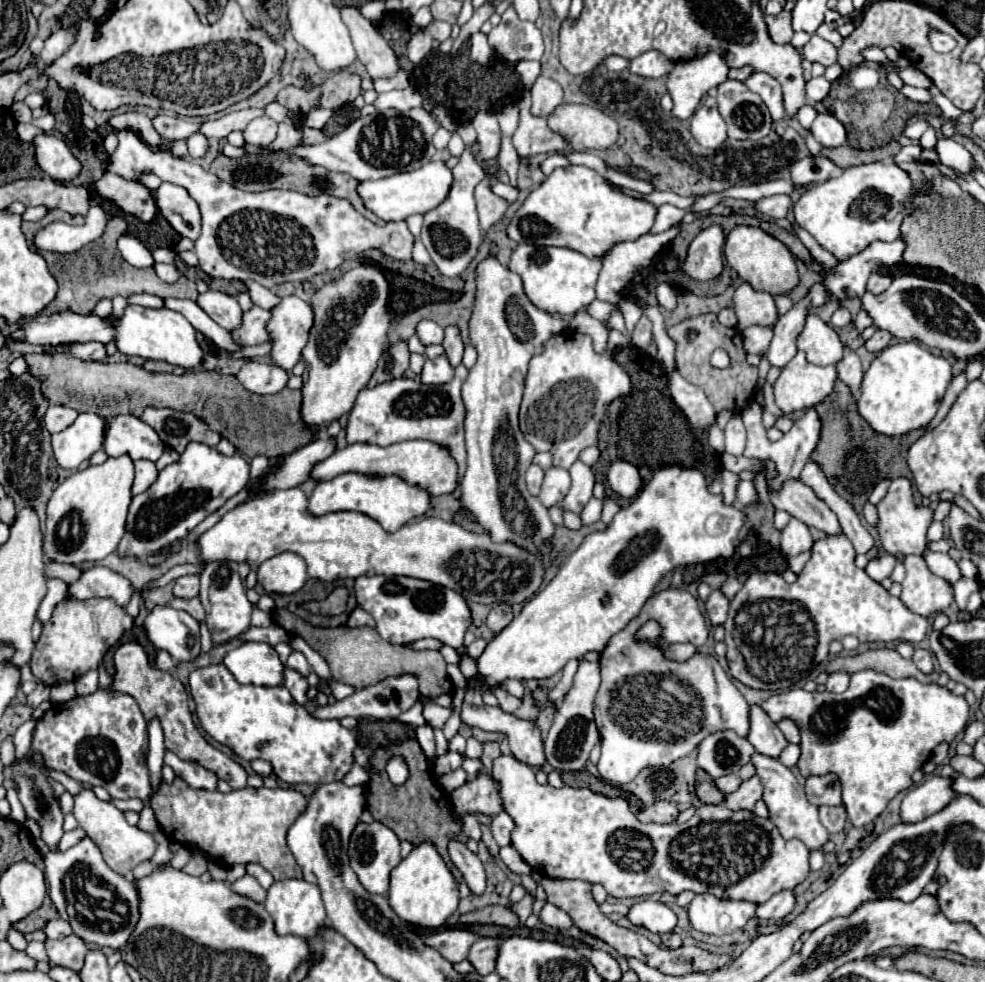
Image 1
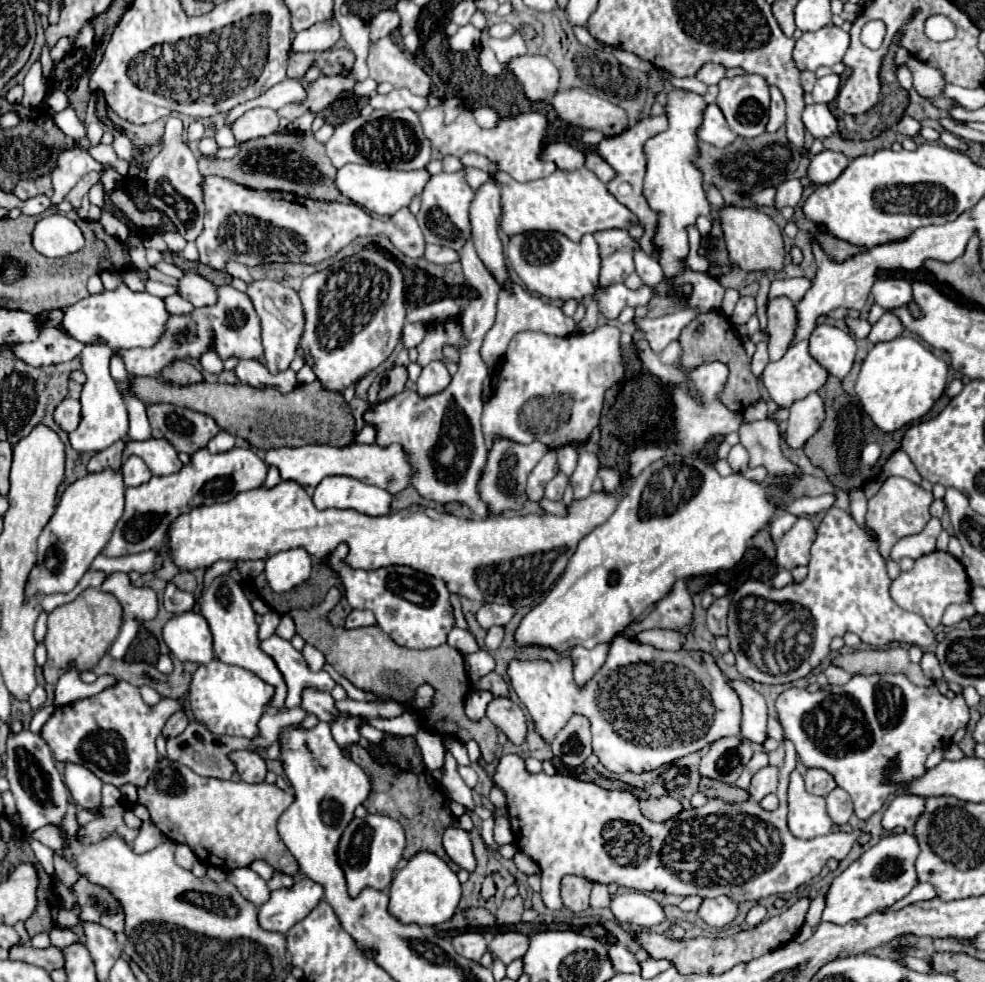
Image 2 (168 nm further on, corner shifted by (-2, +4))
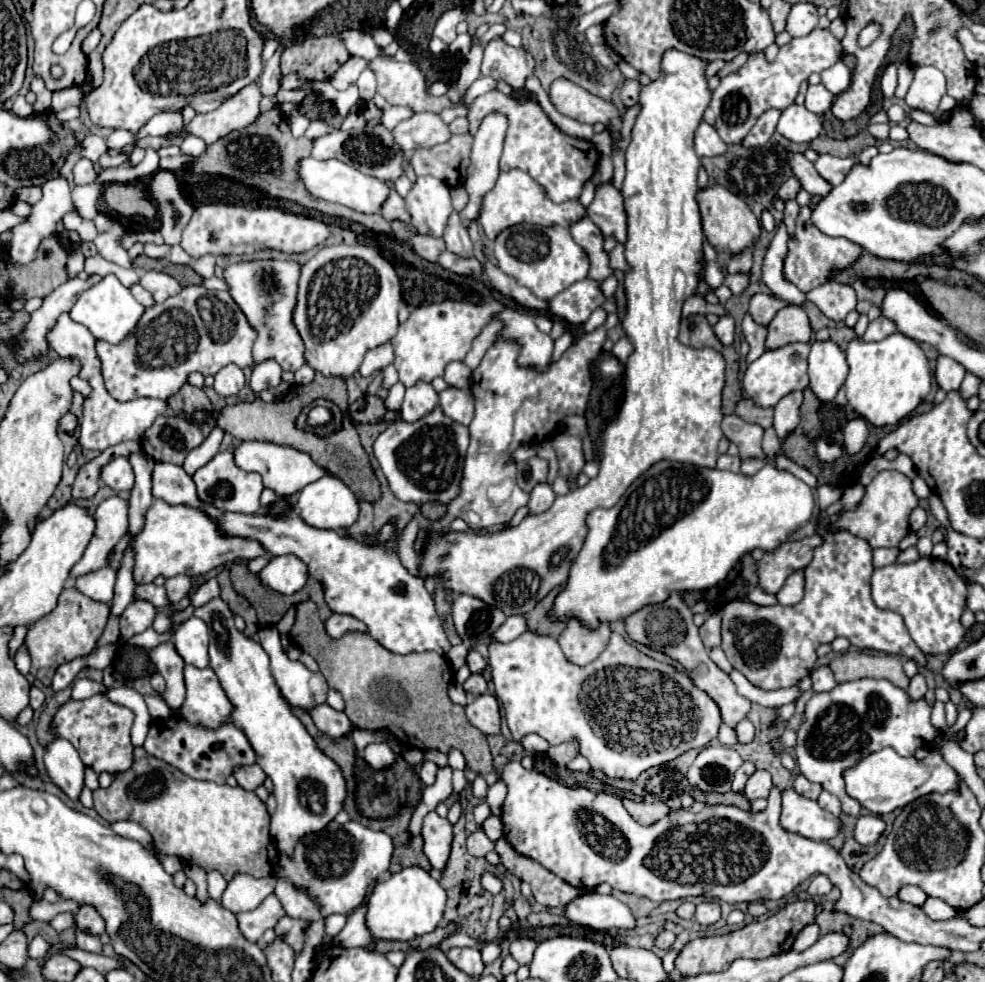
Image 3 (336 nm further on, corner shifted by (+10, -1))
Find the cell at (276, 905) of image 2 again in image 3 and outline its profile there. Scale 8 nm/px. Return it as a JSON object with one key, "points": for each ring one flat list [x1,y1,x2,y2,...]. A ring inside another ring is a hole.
{"points":[[268,895,260,903,260,907,256,907,254,911,248,911,248,913,238,913,236,917,238,917,238,927,240,927,242,935,248,941,256,943,264,935,264,931,272,929,282,917,286,917,286,911,276,895]]}

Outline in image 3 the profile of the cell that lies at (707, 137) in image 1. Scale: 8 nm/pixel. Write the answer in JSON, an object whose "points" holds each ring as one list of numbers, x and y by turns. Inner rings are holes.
{"points":[[702,121,696,129,694,137,694,147,700,157,714,157,714,155,724,155,726,153,726,143,718,137,712,125]]}

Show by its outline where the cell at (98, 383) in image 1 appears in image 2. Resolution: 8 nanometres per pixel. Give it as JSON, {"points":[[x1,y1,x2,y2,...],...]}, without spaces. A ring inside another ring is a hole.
{"points":[[132,378,136,396,146,404,168,402,174,406,190,408,216,420,216,424,248,440,256,450,268,450,268,446,306,446,306,444,328,444,344,448,354,444,354,416,346,404,342,392,330,392,320,380,312,384,300,384,292,394,280,394,272,388,254,388,246,384,210,384,200,382,196,386,172,386,158,378]]}

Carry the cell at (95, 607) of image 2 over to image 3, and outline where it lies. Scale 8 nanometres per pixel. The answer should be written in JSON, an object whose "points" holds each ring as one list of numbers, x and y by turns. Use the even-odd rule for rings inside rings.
{"points":[[74,587,64,589,60,593,56,609,52,613,44,615,44,619,40,619,40,623,34,623,28,629,26,645,28,645,28,653,32,657,30,673,48,687,50,679,60,663,74,661,78,657,86,657,88,653,94,651,98,639,104,633,108,615,110,615,110,607,106,603,100,603,100,601,94,601,94,599,82,595]]}

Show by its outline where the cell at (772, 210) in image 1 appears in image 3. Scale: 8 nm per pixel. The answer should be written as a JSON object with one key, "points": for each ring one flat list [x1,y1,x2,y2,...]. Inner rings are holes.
{"points":[[790,177,788,181,784,181,782,185,780,185,780,189,778,189,778,197,780,199,794,199,796,197,796,193,798,193,798,189,800,189,800,183,796,181,796,177]]}

